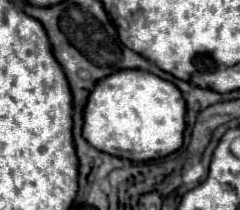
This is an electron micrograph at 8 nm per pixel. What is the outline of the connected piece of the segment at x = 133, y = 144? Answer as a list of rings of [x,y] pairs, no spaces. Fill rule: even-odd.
[[[118,70],[100,80],[84,108],[84,138],[106,154],[132,162],[168,156],[182,146],[186,102],[182,92],[168,80],[144,70]]]

